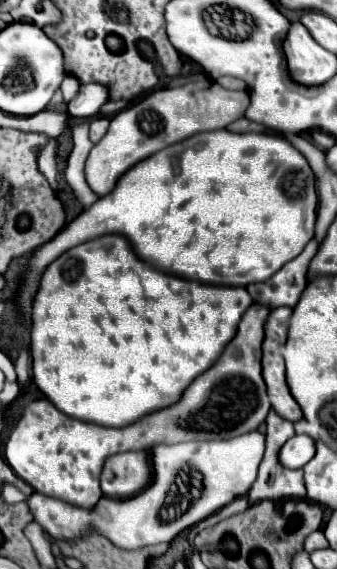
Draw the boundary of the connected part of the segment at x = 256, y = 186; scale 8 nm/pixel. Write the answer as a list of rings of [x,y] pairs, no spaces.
[[[229,130],[203,132],[201,140],[183,140],[133,166],[119,178],[113,192],[99,198],[57,236],[39,246],[29,262],[29,272],[23,280],[17,302],[23,314],[31,314],[31,298],[49,262],[53,262],[65,250],[105,234],[123,234],[141,260],[187,280],[217,286],[249,286],[253,282],[265,282],[283,264],[303,252],[305,244],[313,238],[315,218],[317,192],[313,170],[309,168],[305,156],[293,148],[287,138],[255,132],[235,134]]]

